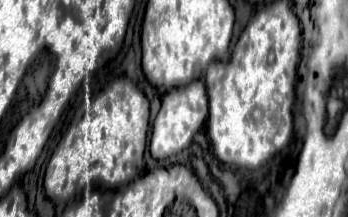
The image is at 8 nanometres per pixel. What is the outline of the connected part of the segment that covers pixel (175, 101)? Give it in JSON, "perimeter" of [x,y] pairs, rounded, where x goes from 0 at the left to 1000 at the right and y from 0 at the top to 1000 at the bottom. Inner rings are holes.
{"perimeter":[[[560,369],[560,387],[537,387],[537,406],[503,406],[503,424],[474,424],[463,461],[463,507],[451,516],[434,599],[428,691],[440,728],[480,728],[532,691],[549,664],[560,608],[578,599],[589,544],[595,544],[595,424],[578,369]]]}

